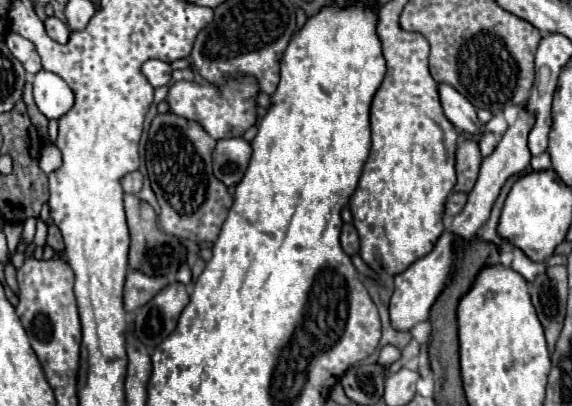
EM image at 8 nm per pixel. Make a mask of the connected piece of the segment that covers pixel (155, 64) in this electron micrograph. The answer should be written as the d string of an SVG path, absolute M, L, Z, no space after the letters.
M146 60L142 64L142 74L154 88L158 88L158 86L166 86L170 82L172 68L168 62L162 62L162 60Z

